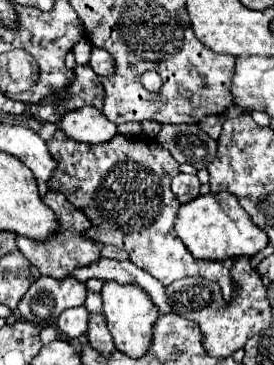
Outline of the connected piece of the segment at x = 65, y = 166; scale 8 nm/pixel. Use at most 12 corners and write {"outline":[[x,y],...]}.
{"outline":[[61,130],[49,180],[165,286],[237,284],[233,260],[197,260],[173,224],[179,174],[157,140],[89,146]]}

